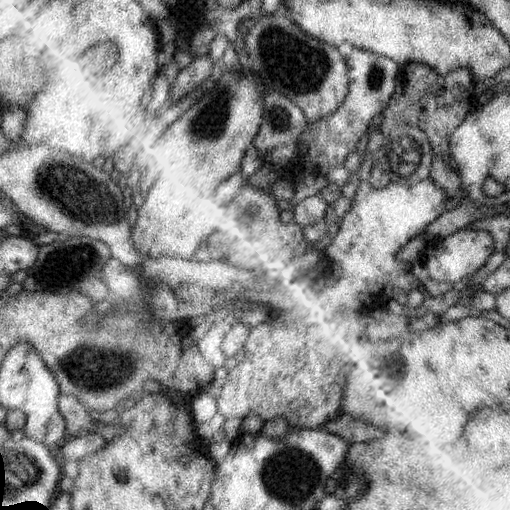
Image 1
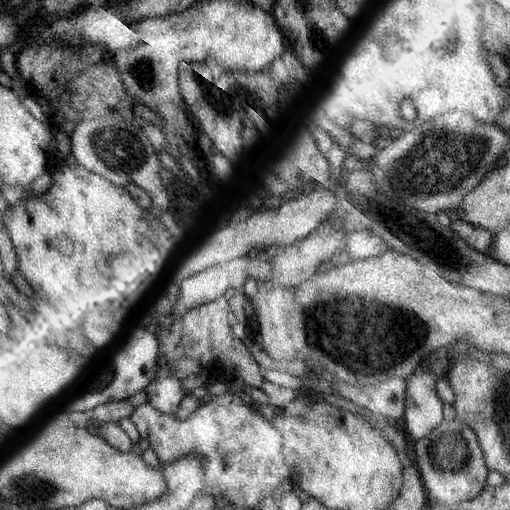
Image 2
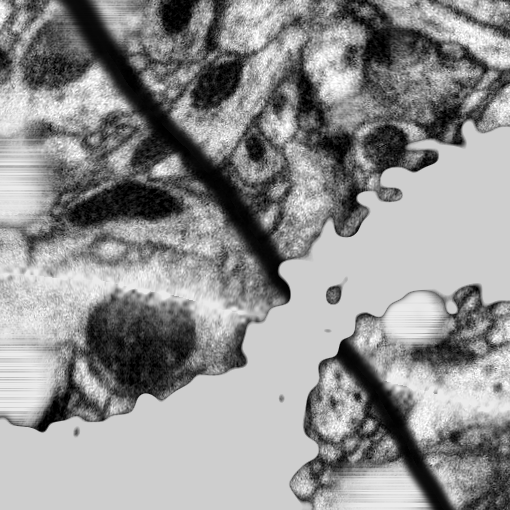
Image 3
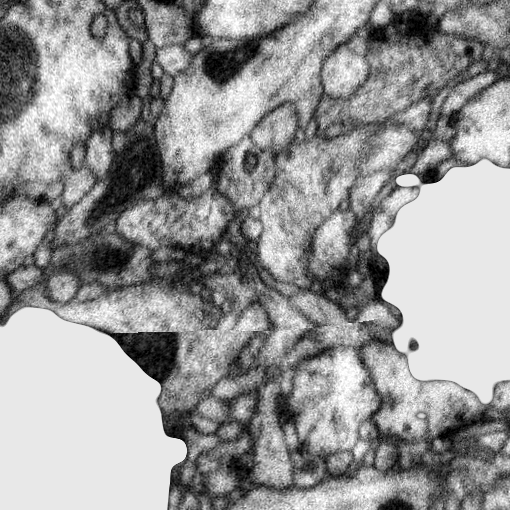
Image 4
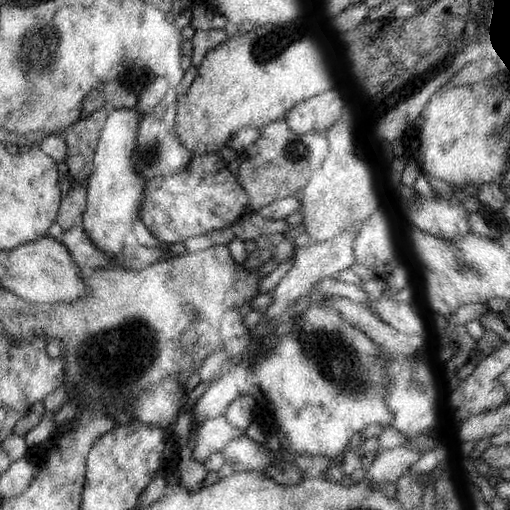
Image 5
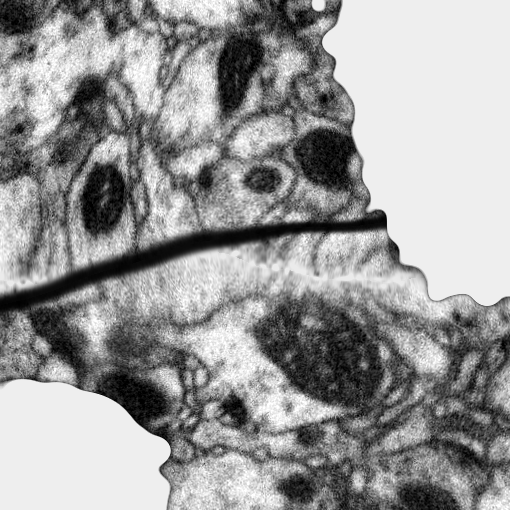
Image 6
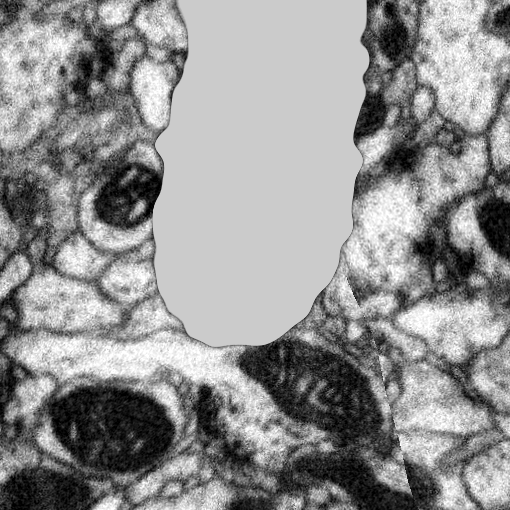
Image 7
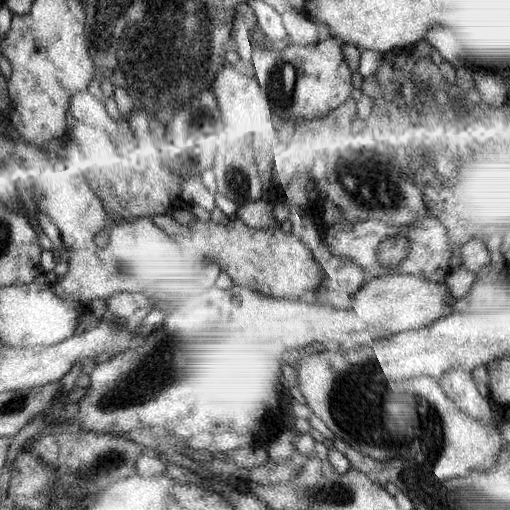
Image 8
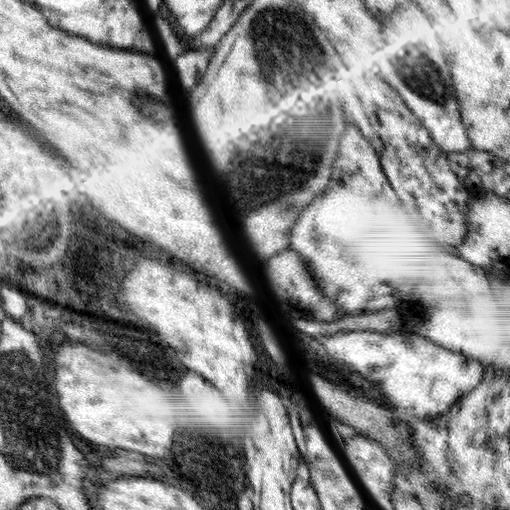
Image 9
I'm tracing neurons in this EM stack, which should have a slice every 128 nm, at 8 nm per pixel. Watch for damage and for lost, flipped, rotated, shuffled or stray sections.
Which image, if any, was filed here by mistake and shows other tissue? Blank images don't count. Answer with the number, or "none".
9

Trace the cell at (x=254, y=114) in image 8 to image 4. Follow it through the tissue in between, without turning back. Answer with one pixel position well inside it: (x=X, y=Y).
(x=273, y=132)

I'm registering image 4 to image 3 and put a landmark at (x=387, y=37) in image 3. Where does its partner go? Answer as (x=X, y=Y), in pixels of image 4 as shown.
(x=396, y=36)

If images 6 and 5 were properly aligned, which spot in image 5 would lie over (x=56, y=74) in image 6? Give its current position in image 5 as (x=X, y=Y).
(x=63, y=47)

